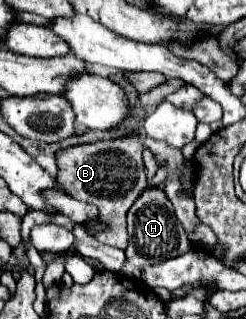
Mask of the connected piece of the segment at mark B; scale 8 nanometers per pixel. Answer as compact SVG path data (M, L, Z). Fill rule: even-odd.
M139 136L73 146L73 148L57 152L57 182L75 200L95 204L99 208L99 222L105 222L111 226L109 230L95 234L95 238L101 244L109 244L115 248L127 248L125 216L147 184L141 152L143 148L141 148Z

